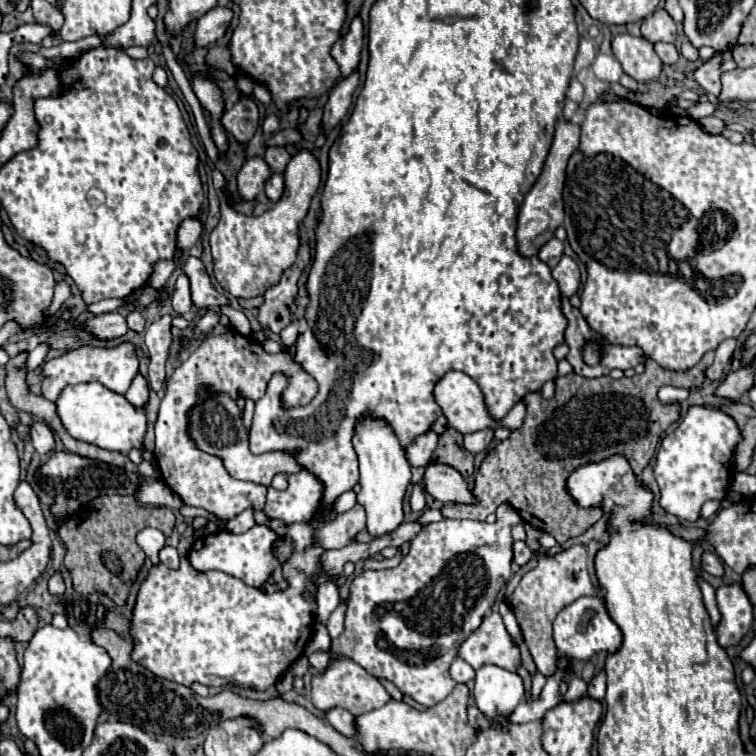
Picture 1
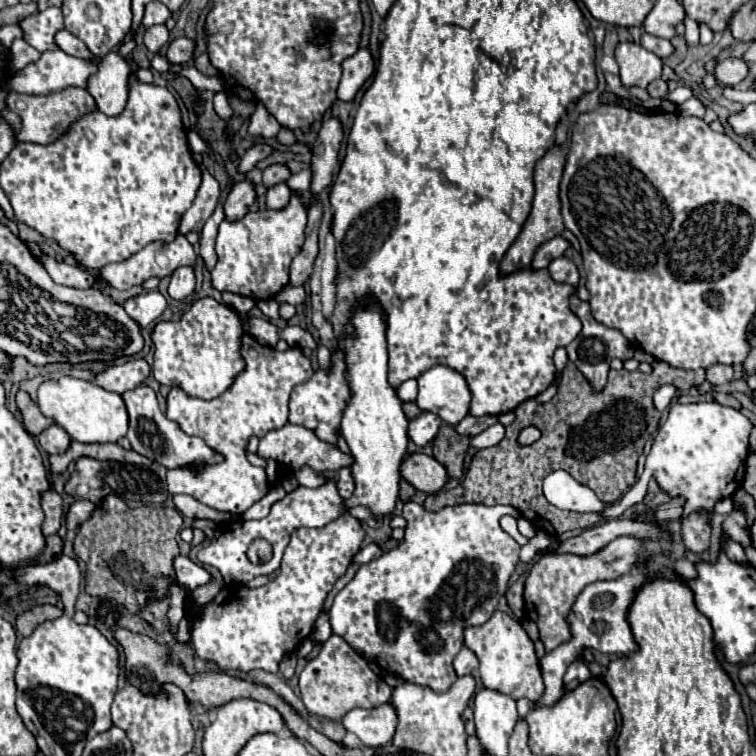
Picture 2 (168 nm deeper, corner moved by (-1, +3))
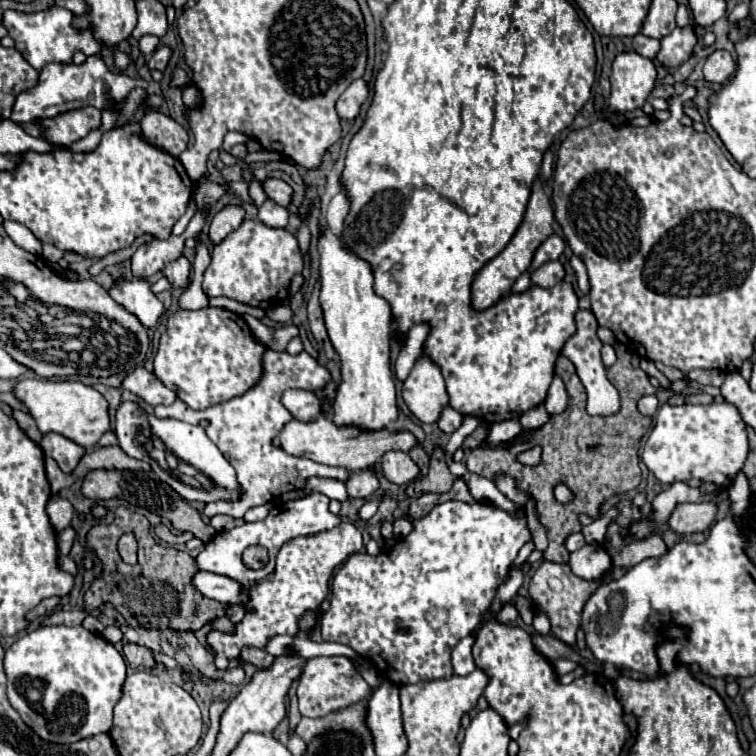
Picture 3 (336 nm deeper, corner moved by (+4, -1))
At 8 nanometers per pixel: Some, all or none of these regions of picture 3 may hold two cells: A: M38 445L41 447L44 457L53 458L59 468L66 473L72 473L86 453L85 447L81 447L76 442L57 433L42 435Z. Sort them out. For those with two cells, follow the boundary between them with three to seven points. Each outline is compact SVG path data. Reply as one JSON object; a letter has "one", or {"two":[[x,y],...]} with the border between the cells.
{"A":"one"}

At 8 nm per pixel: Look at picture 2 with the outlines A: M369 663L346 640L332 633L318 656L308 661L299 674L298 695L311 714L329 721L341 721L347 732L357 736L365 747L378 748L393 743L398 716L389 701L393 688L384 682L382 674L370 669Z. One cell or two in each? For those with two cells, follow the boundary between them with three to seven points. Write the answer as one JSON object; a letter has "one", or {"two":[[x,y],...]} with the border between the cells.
{"A":{"two":[[388,701],[373,707],[356,707],[351,709],[341,720]]}}

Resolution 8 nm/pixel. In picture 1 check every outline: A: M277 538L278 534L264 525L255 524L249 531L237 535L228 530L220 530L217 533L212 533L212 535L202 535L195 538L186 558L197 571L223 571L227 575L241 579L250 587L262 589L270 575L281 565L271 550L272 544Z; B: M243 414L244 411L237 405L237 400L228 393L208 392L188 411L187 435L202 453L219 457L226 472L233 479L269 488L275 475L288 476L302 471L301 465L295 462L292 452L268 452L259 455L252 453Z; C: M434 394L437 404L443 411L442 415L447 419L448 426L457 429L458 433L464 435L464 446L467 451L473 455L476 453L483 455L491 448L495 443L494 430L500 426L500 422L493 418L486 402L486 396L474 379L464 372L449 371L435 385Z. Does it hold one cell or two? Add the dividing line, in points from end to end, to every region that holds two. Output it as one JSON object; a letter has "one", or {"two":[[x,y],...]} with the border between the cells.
{"A":"one","B":"one","C":{"two":[[493,430],[482,428],[474,432],[468,432],[464,436]]}}

